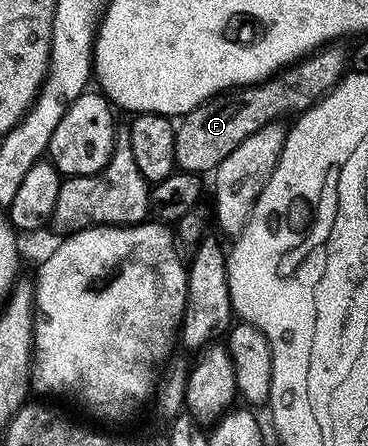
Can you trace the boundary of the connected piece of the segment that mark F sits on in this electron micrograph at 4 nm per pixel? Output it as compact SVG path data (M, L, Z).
M329 43L323 49L303 57L301 61L296 61L288 68L281 69L275 77L261 81L258 85L221 93L213 97L211 101L203 101L197 109L191 109L189 113L183 114L176 125L174 143L177 170L201 175L211 174L222 163L222 159L226 159L226 155L230 155L230 151L234 151L234 147L238 147L238 143L242 143L242 139L254 135L254 131L266 127L272 121L283 118L283 113L299 115L312 108L313 105L317 105L339 83L349 68L350 57L346 49L344 53L342 46L343 44L340 43Z

